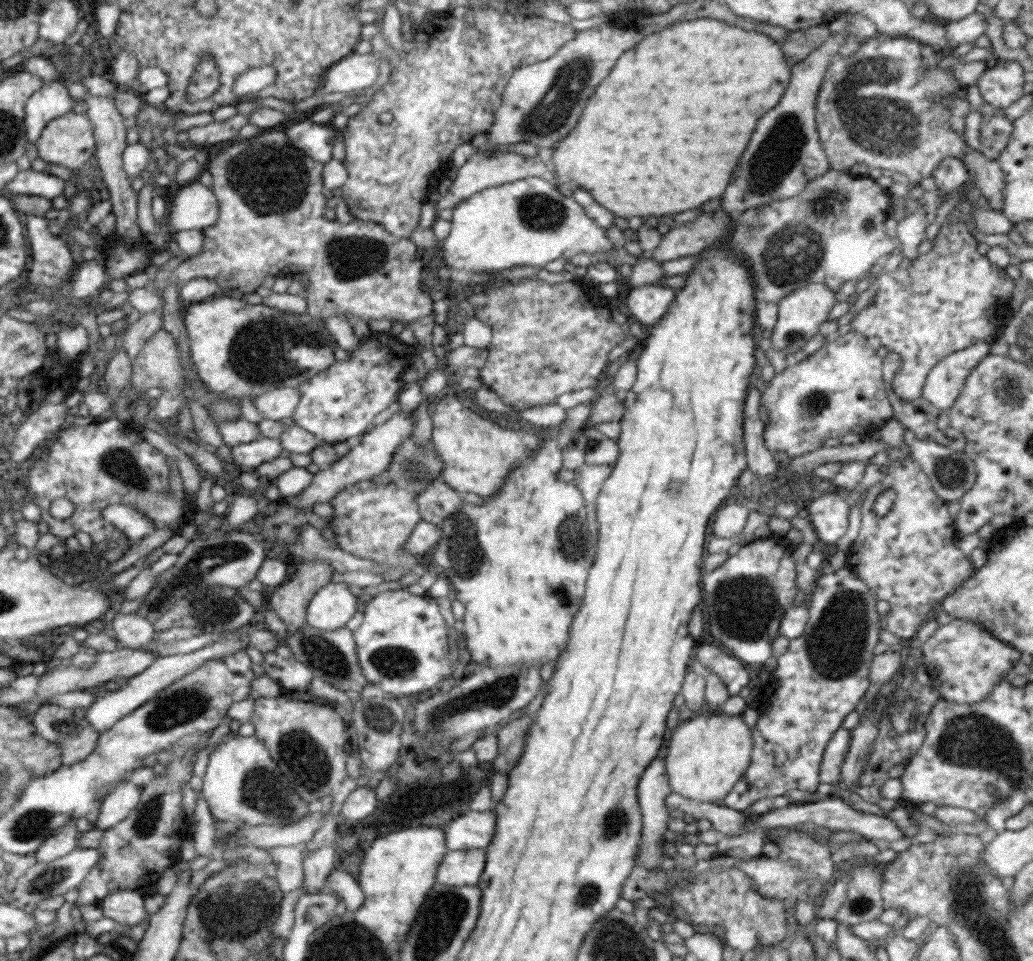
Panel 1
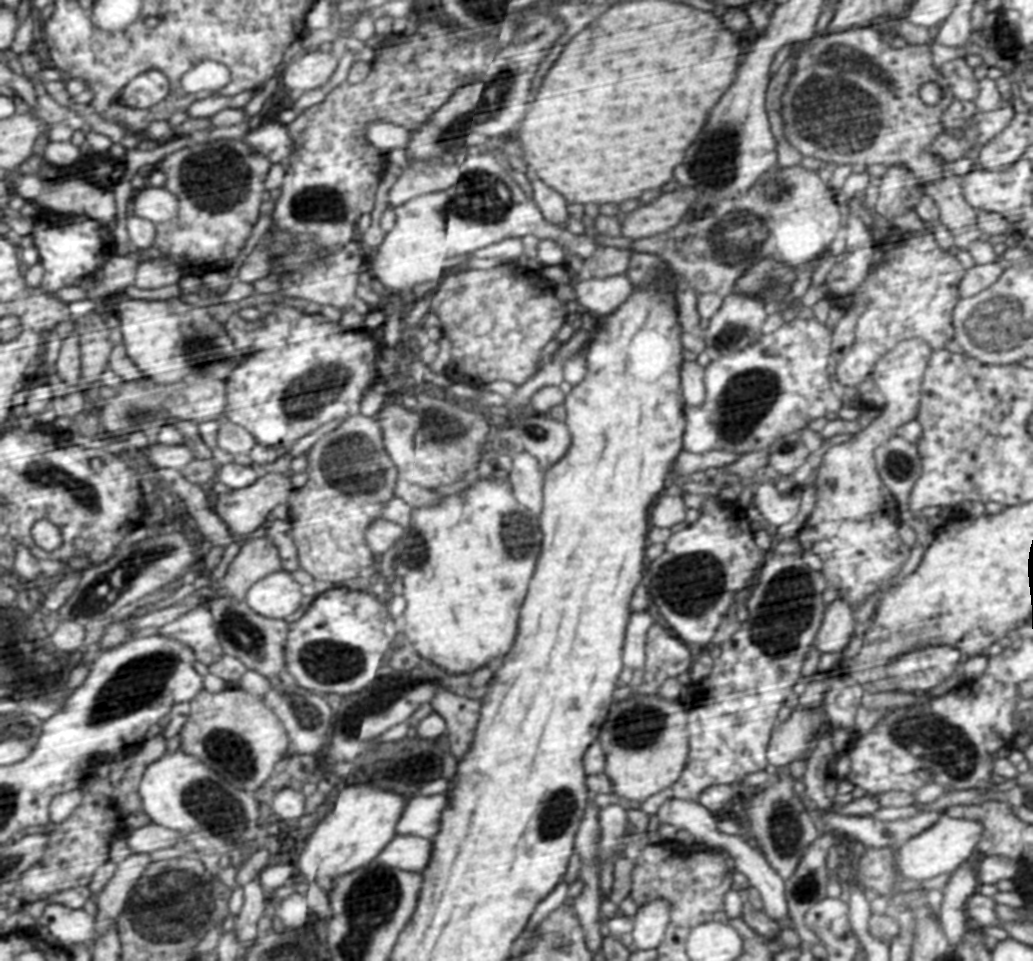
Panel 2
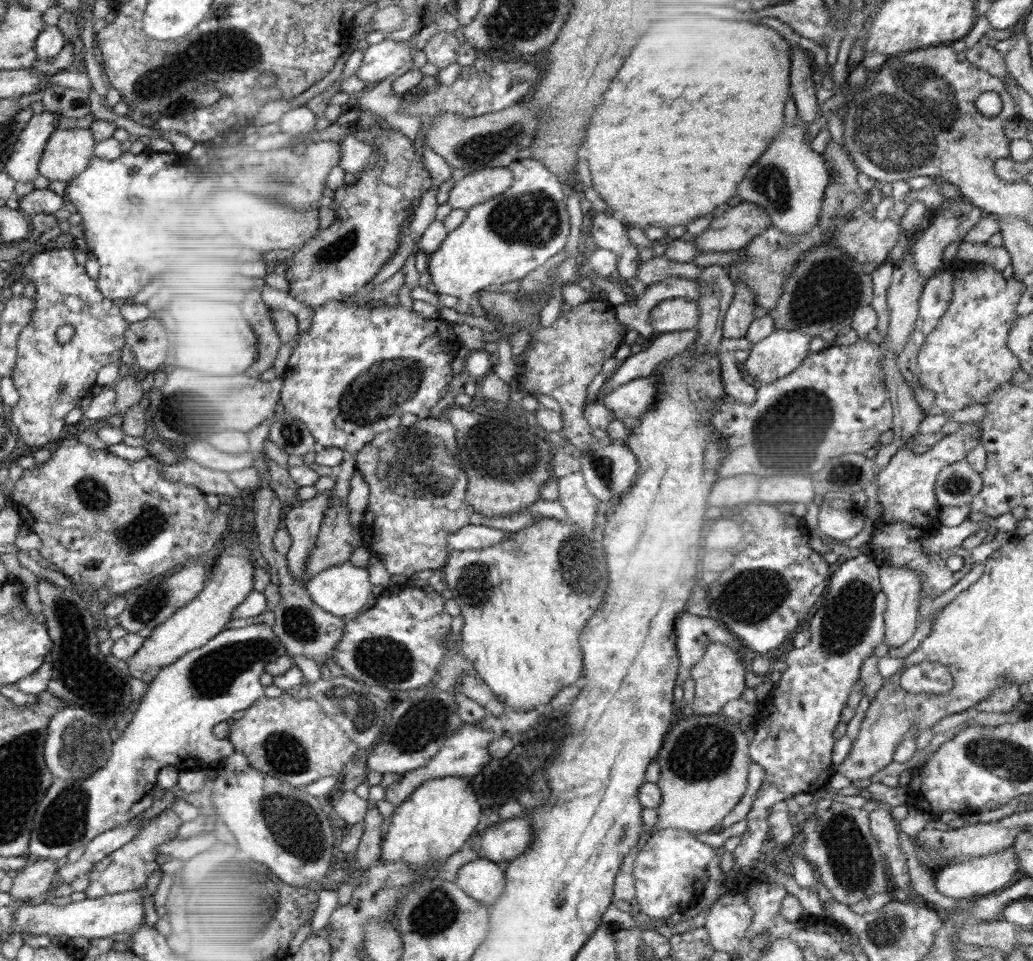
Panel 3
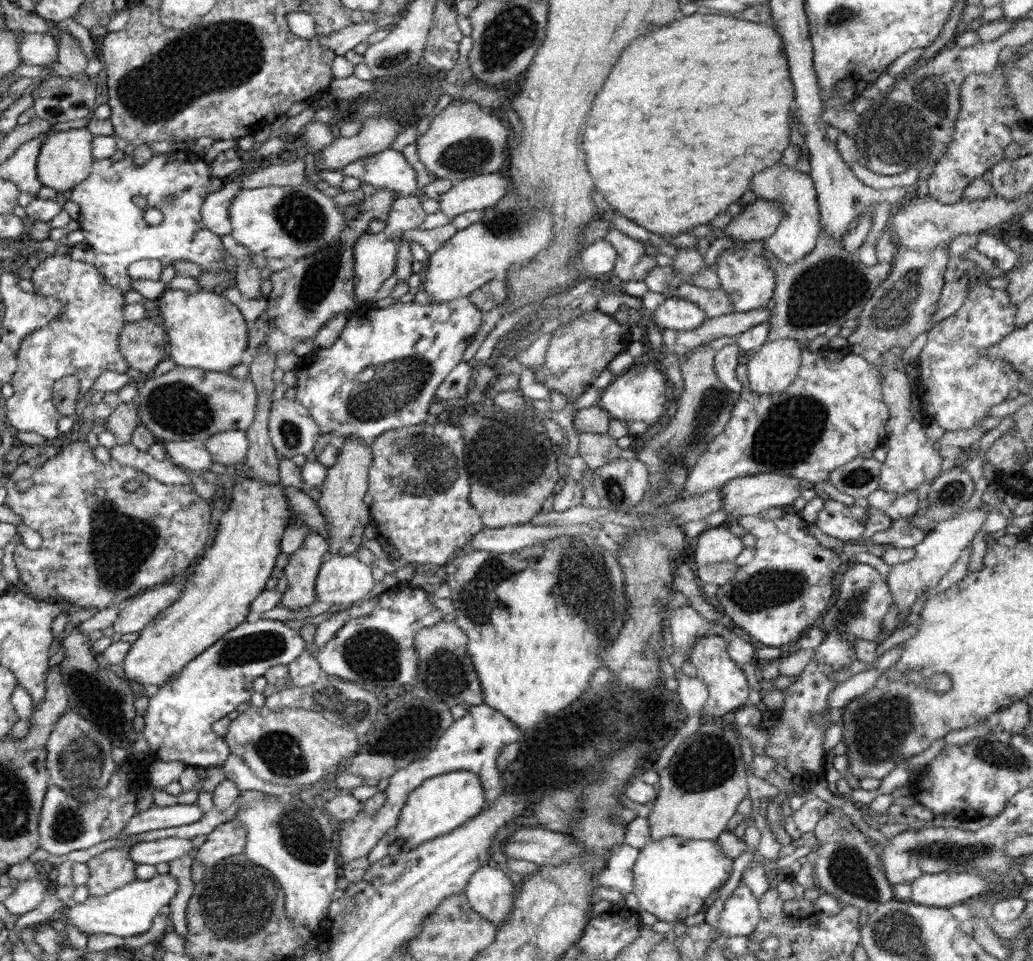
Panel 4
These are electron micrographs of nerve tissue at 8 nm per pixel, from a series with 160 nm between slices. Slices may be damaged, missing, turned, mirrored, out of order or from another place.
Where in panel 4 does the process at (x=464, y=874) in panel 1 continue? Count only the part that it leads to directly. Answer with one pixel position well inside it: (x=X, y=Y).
(x=490, y=892)

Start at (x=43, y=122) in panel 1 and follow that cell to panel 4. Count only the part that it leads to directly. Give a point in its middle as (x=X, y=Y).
(x=22, y=168)

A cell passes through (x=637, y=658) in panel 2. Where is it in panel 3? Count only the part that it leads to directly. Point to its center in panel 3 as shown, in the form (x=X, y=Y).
(x=693, y=633)

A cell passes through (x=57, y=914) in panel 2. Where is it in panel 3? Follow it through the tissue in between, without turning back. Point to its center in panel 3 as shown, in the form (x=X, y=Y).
(x=147, y=943)

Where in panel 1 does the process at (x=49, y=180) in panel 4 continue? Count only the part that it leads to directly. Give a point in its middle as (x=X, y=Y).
(x=69, y=141)

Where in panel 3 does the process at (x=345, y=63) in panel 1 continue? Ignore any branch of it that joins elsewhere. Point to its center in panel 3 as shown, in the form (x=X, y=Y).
(x=382, y=60)

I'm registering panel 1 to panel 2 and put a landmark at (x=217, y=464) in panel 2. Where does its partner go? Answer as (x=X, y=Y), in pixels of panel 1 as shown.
(x=278, y=466)

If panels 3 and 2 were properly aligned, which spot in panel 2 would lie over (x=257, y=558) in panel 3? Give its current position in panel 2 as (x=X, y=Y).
(x=195, y=556)

